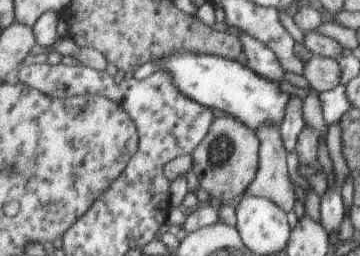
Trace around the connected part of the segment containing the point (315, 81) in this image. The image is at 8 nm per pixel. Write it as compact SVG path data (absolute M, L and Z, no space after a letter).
M313 55L311 59L304 63L304 71L302 71L301 78L306 79L311 89L318 93L330 91L341 83L341 67L335 59Z

